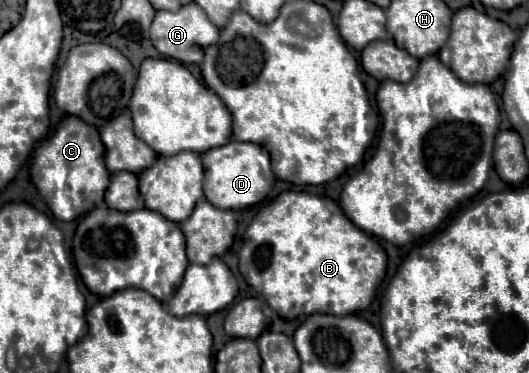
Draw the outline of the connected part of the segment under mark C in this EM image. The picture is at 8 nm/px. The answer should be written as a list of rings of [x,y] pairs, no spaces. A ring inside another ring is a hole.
[[[65,117],[53,137],[43,141],[33,155],[31,179],[51,213],[61,221],[73,221],[103,201],[109,185],[109,171],[103,161],[103,143],[99,131],[81,117]],[[69,179],[69,181],[67,181]]]

